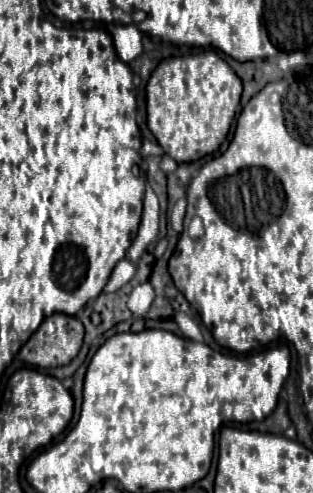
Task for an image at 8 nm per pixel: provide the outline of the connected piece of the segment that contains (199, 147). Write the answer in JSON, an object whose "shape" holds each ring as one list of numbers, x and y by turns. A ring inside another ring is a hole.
{"shape":[[215,51,167,59,147,83,147,125,173,161,191,163,203,159,225,143,241,91,241,79]]}

